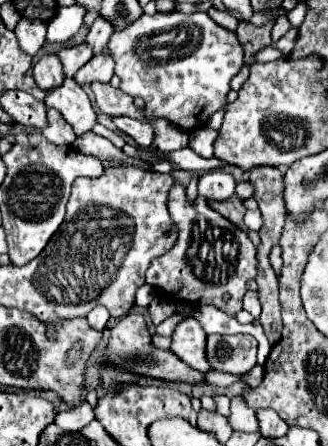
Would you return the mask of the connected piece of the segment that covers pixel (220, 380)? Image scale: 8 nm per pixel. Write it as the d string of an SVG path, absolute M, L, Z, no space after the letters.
M215 370L205 372L203 376L205 376L205 380L207 380L209 384L213 384L213 386L229 386L229 384L233 384L235 380L239 380L239 378L231 376L231 374L221 374L221 372L215 372Z

